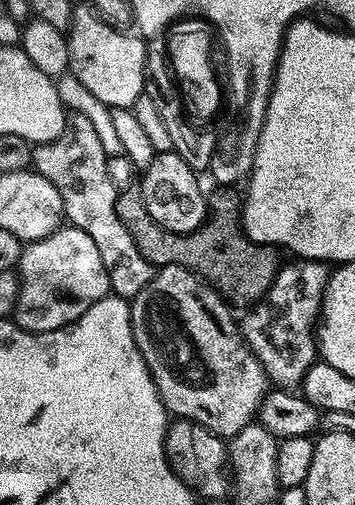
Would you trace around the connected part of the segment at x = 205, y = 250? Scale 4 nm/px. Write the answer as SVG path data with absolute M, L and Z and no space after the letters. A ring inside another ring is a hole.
M217 186L214 189L207 196L205 221L193 232L172 232L159 226L159 222L147 214L147 206L137 190L118 191L115 210L119 214L119 222L127 226L131 242L139 246L139 254L143 254L147 262L154 266L183 266L215 289L230 305L252 306L268 294L273 279L277 277L278 249L271 244L256 244L245 233L241 227L243 196L240 191L236 192L236 187Z

